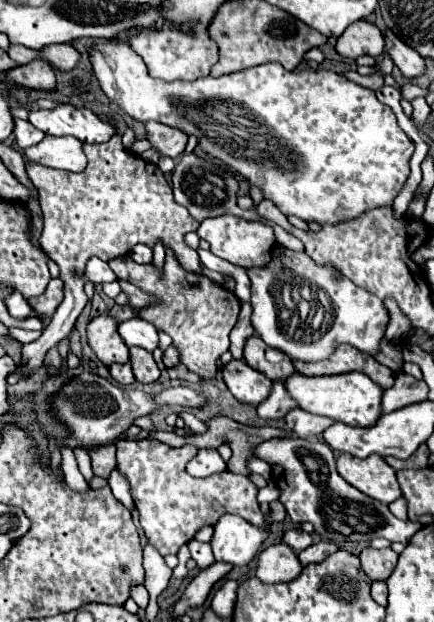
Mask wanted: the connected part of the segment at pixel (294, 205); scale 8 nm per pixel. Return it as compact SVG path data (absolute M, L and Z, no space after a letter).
M117 37L115 39L109 39L109 41L101 41L97 43L95 47L89 49L89 61L91 61L91 67L93 67L93 73L103 89L103 93L115 101L121 109L125 109L131 117L135 117L137 121L159 121L163 125L169 125L169 127L175 127L175 129L181 129L183 133L187 135L195 135L199 139L199 145L205 153L221 159L223 163L227 163L231 169L235 169L239 175L243 175L251 185L257 185L263 195L267 199L271 199L285 215L297 215L301 217L303 221L317 221L319 225L325 225L325 223L339 223L339 221L347 221L347 219L353 219L357 217L359 213L367 211L367 209L375 209L375 207L381 207L381 205L389 205L393 203L393 199L399 195L401 187L405 185L407 177L409 177L409 159L413 155L413 143L411 139L401 131L401 127L397 125L397 119L391 111L391 107L383 105L377 97L375 97L375 91L371 89L365 89L353 81L349 81L345 75L339 75L335 71L325 71L325 69L305 69L305 71L287 71L283 69L279 63L265 63L265 65L257 65L257 67L249 67L245 71L237 71L237 73L229 73L229 75L223 75L223 77L201 77L193 83L185 83L185 81L173 81L173 83L167 83L167 81L157 81L153 77L149 77L147 73L147 67L145 63L141 61L141 57L129 47L127 41L119 41Z

